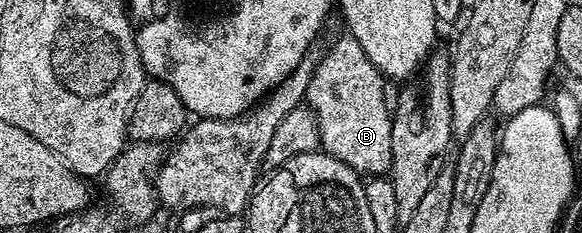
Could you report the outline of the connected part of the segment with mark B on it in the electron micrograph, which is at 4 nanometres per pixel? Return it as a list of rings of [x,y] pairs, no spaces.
[[[343,34],[323,57],[318,57],[305,101],[306,107],[315,113],[322,151],[345,162],[354,172],[366,174],[368,177],[381,176],[391,171],[393,112],[389,107],[389,96],[387,100],[386,94],[383,93],[383,84],[385,85],[383,73],[377,70],[377,66],[373,66],[373,62],[369,62],[365,50],[361,50],[361,46],[350,34]]]

